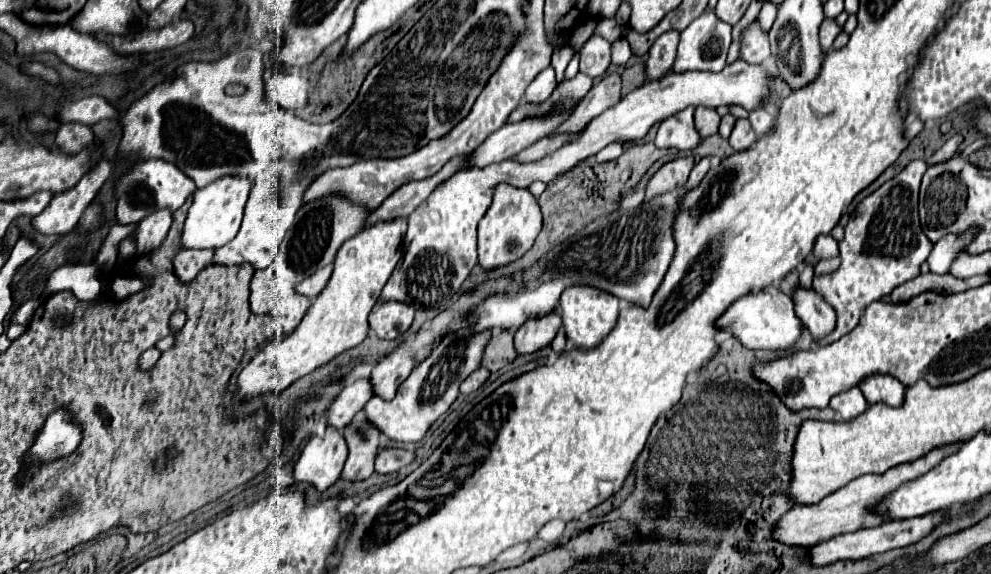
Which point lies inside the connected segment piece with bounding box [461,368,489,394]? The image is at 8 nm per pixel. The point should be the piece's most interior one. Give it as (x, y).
(477, 379)

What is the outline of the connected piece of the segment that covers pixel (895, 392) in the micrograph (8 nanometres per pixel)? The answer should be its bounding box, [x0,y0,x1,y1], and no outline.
[859,374,905,406]

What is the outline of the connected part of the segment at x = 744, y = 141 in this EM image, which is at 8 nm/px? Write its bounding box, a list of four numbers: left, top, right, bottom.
[729,120,759,152]

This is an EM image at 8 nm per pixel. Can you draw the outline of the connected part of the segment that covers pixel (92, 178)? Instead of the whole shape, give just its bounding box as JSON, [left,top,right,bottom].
[33,160,113,234]

